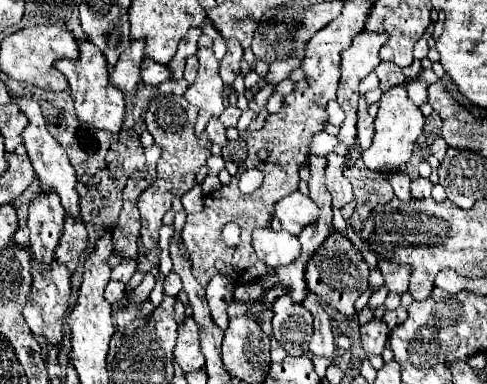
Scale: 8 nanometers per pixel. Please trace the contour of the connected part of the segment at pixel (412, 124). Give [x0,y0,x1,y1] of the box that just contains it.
[362,83,424,177]

